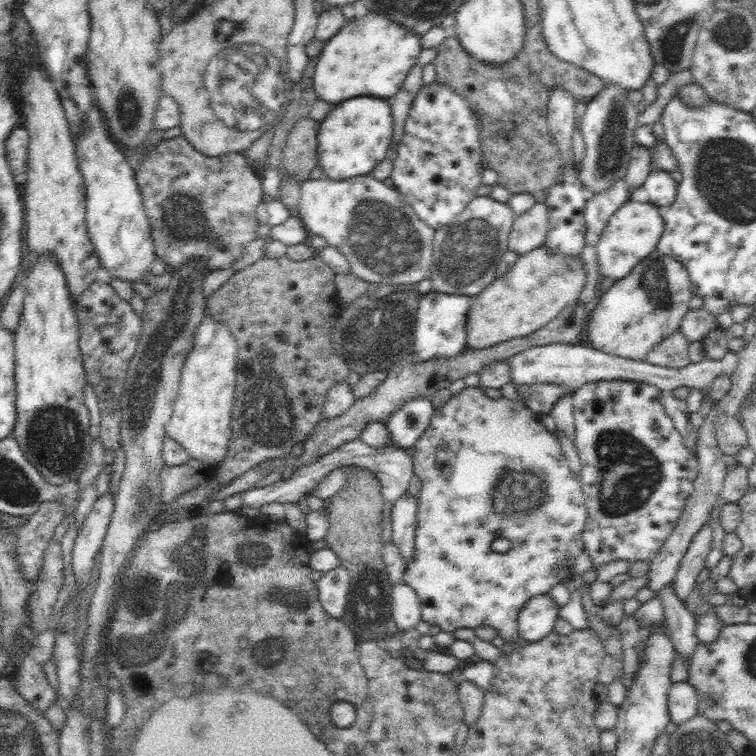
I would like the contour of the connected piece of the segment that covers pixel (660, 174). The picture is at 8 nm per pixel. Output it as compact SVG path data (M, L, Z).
M653 168L643 182L649 196L649 202L662 209L672 204L677 195L677 182L670 172Z

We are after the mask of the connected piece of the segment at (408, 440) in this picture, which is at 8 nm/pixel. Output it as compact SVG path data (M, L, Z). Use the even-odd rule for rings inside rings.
M418 397L395 410L385 422L391 442L395 446L411 450L420 435L428 428L434 411L429 398Z

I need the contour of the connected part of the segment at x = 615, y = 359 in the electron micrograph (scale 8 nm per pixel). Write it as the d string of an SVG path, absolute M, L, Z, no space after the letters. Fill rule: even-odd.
M552 343L542 346L527 348L507 359L511 370L511 380L514 384L558 384L564 389L574 389L599 380L622 379L636 381L658 388L662 393L672 393L680 386L688 386L691 390L709 388L717 376L727 374L732 376L736 370L738 361L737 353L728 351L720 360L704 358L697 363L688 363L684 368L668 368L649 363L644 360L632 360L622 358L615 354L608 354L594 347L583 344Z

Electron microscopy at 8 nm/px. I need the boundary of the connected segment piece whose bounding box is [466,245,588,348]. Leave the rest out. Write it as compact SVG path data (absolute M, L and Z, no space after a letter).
M546 245L519 256L501 281L470 297L466 315L467 345L486 348L518 336L529 336L560 315L563 308L578 303L588 280L582 258L552 252Z

